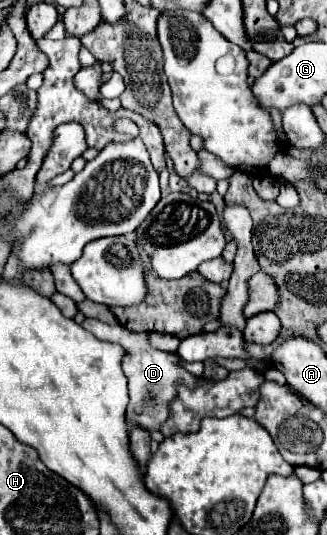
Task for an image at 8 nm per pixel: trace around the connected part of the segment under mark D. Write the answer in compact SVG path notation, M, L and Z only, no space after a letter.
M85 320L81 324L85 330L89 330L91 334L95 334L99 340L107 340L107 342L117 342L127 350L127 356L123 360L123 372L129 380L129 396L131 402L127 406L127 420L133 424L139 424L147 430L159 428L167 416L169 416L169 400L175 398L177 386L185 384L189 388L193 388L197 384L197 378L193 374L189 374L187 370L183 370L181 366L177 366L177 356L169 354L169 352L161 352L155 350L147 344L147 334L139 334L139 332L131 332L119 324L105 324L99 320Z

